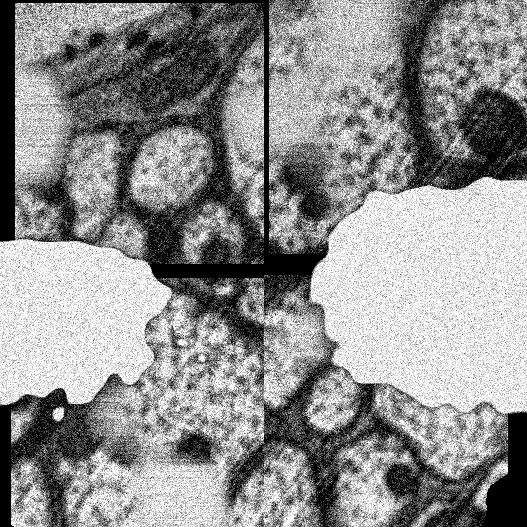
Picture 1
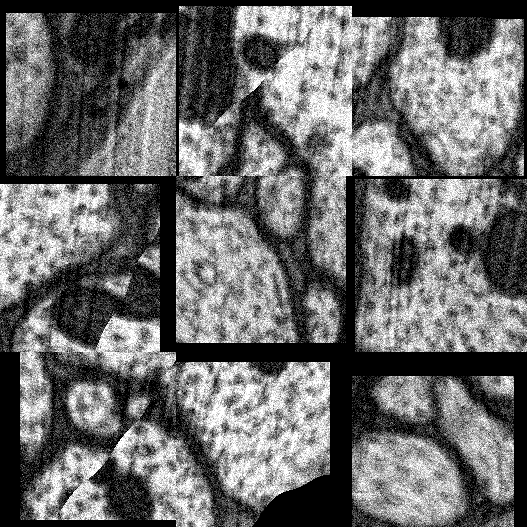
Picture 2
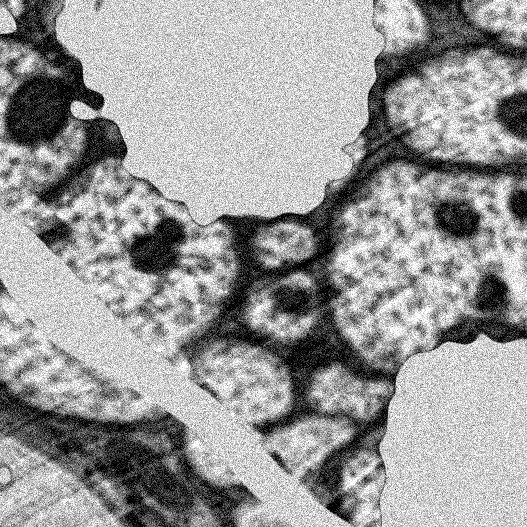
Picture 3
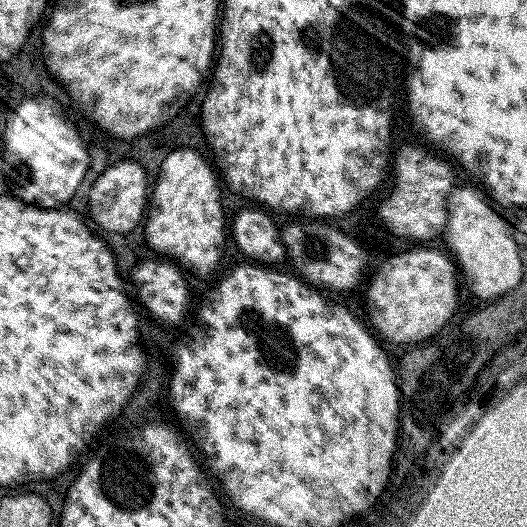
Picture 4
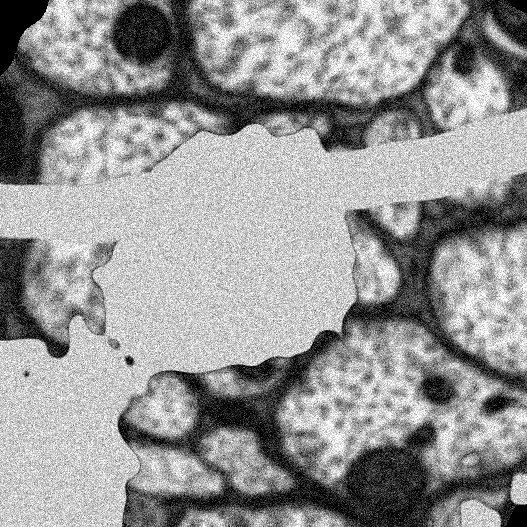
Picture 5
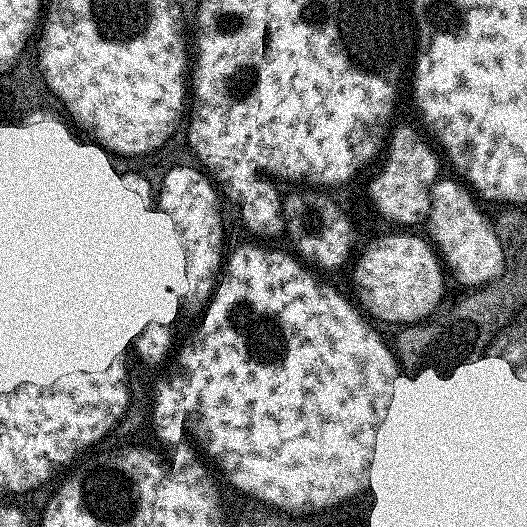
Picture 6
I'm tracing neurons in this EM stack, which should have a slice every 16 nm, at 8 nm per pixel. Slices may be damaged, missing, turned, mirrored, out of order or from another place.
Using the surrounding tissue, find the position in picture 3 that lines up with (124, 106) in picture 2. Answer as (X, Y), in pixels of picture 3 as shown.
(70, 469)

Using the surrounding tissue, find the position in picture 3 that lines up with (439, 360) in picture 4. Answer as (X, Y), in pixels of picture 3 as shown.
(164, 471)

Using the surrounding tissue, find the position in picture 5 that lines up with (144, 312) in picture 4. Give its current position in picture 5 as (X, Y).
(280, 108)

